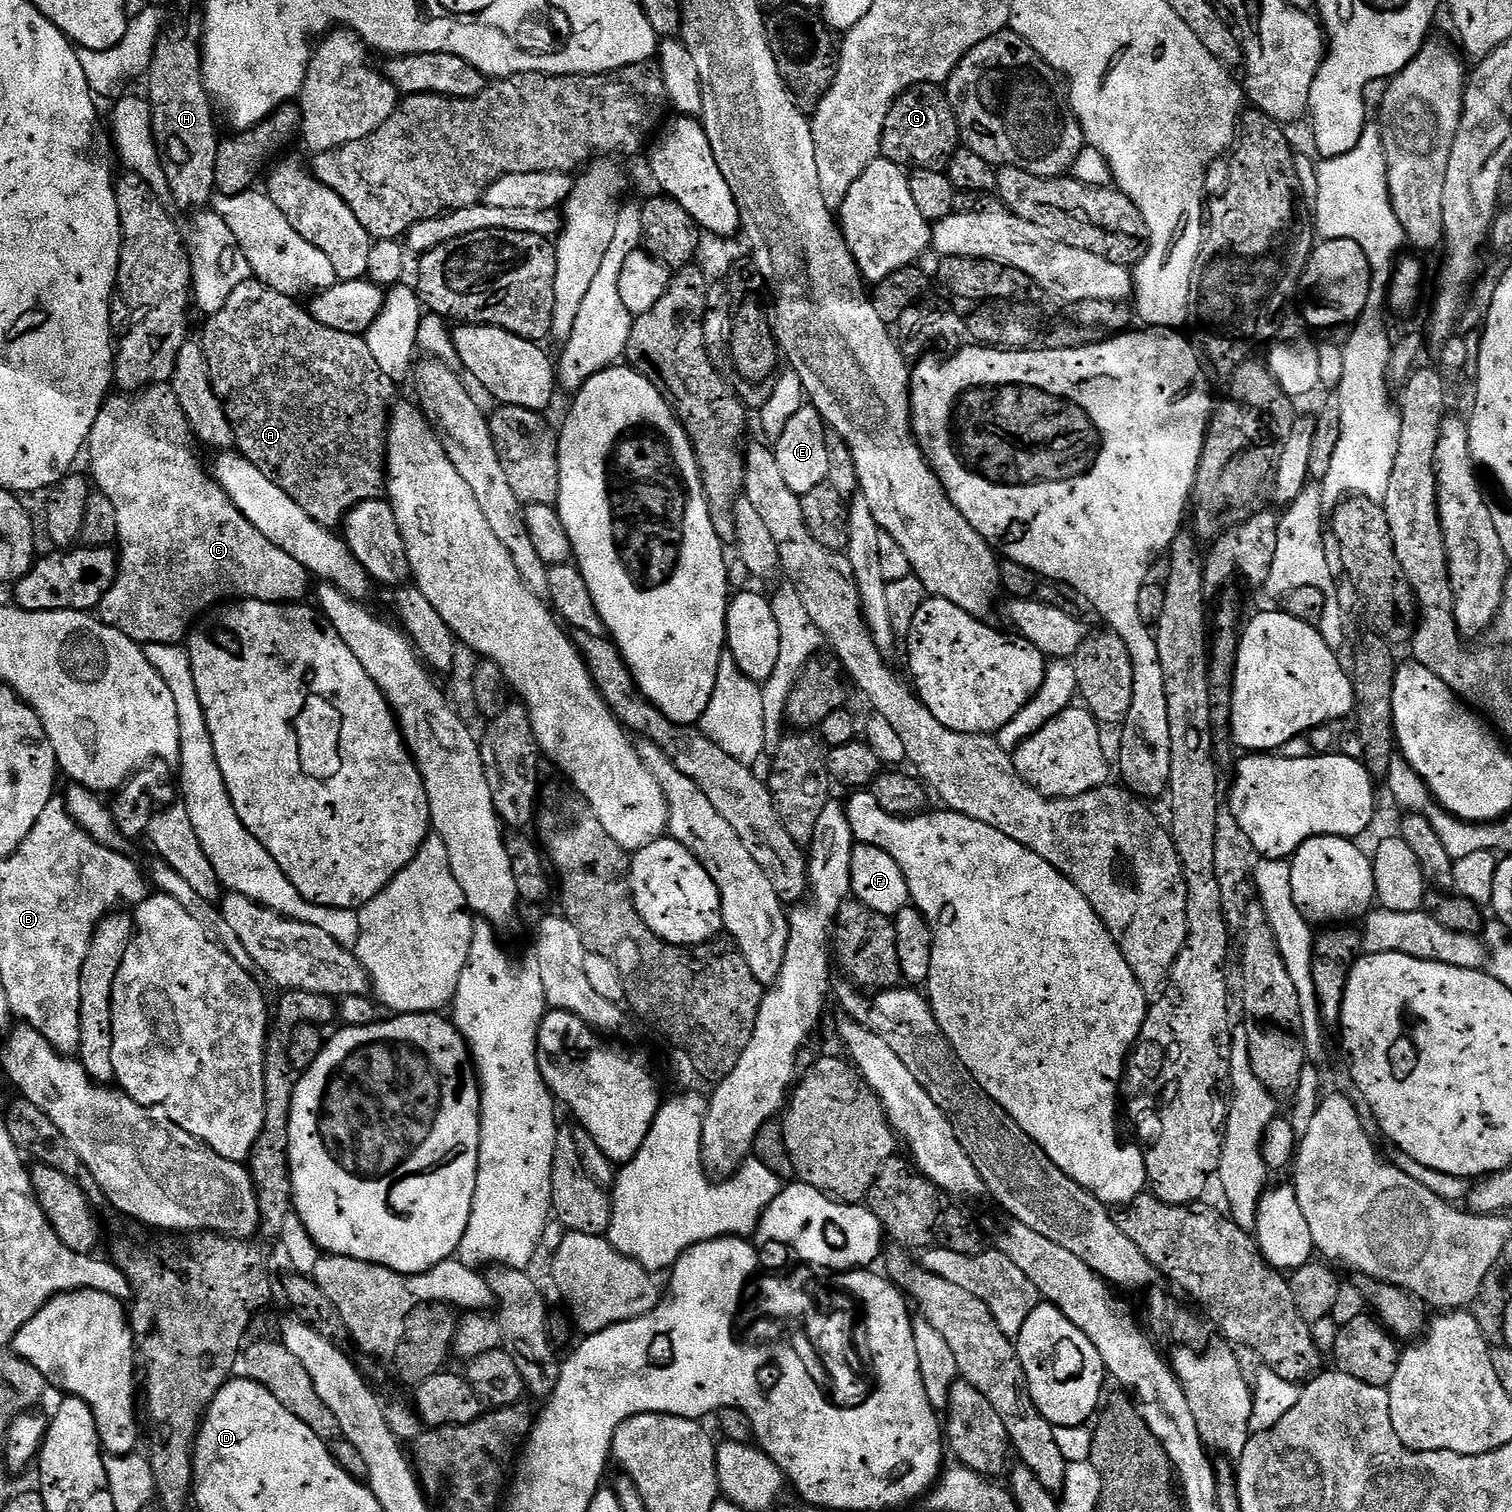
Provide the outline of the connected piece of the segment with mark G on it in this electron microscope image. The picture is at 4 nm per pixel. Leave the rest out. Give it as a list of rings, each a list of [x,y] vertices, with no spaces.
[[[921,84],[918,88],[909,88],[893,102],[884,127],[883,159],[908,170],[936,168],[947,165],[961,144],[960,127],[943,87]]]

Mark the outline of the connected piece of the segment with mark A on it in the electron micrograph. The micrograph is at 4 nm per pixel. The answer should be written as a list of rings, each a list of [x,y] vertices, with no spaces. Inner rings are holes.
[[[249,278],[226,298],[226,306],[213,316],[207,317],[208,325],[204,328],[202,343],[206,354],[208,377],[212,383],[214,394],[220,399],[228,424],[232,428],[232,439],[239,455],[249,460],[255,468],[262,470],[276,485],[290,496],[310,518],[314,518],[323,528],[335,529],[343,525],[344,517],[354,506],[367,500],[379,500],[386,492],[386,469],[388,467],[388,417],[393,407],[392,388],[394,381],[382,374],[378,362],[374,362],[374,354],[370,354],[370,346],[363,335],[346,334],[342,330],[330,330],[330,326],[322,326],[312,316],[307,307],[300,308],[299,299],[282,294],[273,288],[267,288],[262,281]]]

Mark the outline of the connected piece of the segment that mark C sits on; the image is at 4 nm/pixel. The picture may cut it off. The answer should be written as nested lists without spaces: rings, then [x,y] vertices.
[[[167,383],[153,384],[137,393],[134,398],[128,394],[109,395],[103,406],[98,410],[98,418],[94,418],[94,426],[88,435],[86,445],[86,460],[92,467],[90,480],[93,485],[110,502],[114,502],[114,510],[118,514],[118,567],[116,569],[116,581],[114,586],[102,598],[98,609],[99,619],[105,624],[119,630],[122,634],[135,640],[137,644],[180,644],[187,637],[190,629],[197,623],[198,618],[203,617],[213,606],[221,602],[236,602],[241,600],[261,600],[271,604],[295,604],[305,599],[304,595],[308,592],[308,580],[310,573],[303,568],[286,550],[278,550],[270,538],[258,534],[258,530],[245,516],[240,513],[230,502],[230,498],[221,490],[215,479],[200,465],[200,460],[196,457],[196,452],[192,449],[194,437],[192,428],[188,424],[186,414],[182,414],[182,406],[178,406],[178,398],[170,390]]]

